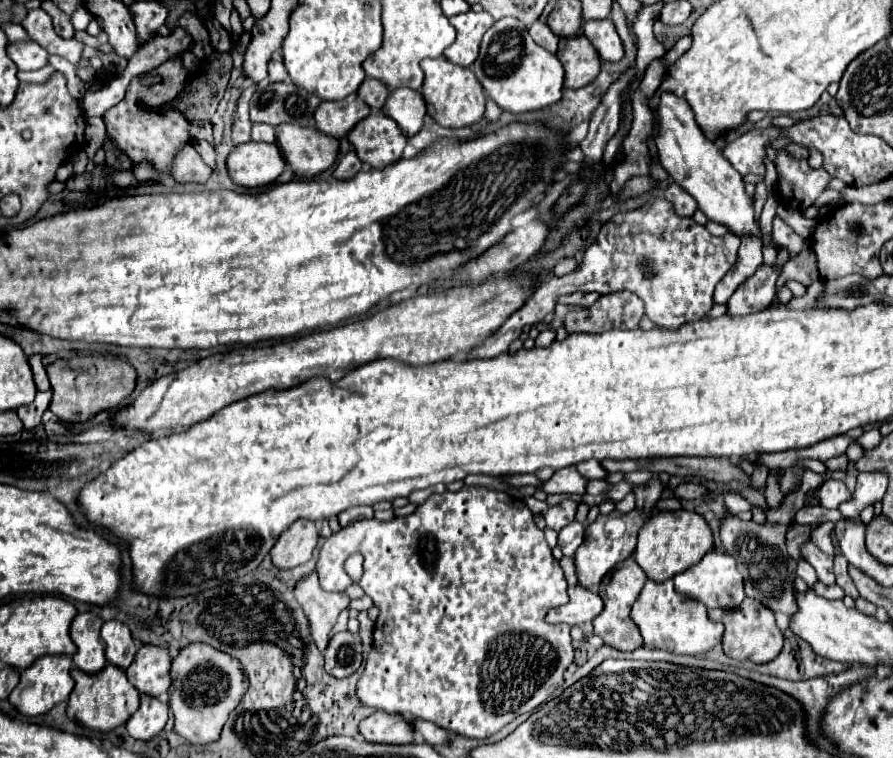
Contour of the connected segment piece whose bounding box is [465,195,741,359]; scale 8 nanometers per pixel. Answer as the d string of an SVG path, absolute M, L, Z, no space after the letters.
M651 197L643 207L611 217L601 227L595 243L587 249L577 271L563 277L553 275L539 285L535 295L515 311L487 343L481 343L465 357L491 359L501 355L515 339L519 339L523 327L543 321L543 317L555 309L557 297L573 291L597 291L605 295L627 289L643 299L645 315L655 325L667 329L677 329L691 319L703 319L715 305L715 285L737 261L739 243L739 237L733 233L715 237L705 225L695 223L693 217L679 217L665 197Z

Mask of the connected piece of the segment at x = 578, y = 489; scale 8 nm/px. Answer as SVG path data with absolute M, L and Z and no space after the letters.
M563 467L563 471L557 471L549 481L541 483L537 489L549 493L585 493L589 479L583 479L583 475L575 467Z

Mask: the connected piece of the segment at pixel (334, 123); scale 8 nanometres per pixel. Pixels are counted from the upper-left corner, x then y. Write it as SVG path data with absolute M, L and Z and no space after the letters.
M355 93L341 101L321 101L315 111L315 125L325 135L335 139L345 137L355 123L365 119L371 113L367 103L363 103Z

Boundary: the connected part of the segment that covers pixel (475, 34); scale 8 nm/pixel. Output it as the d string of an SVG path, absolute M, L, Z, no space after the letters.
M467 11L461 15L455 15L449 19L449 23L457 29L457 39L451 47L445 49L443 57L459 67L469 67L479 53L479 43L483 33L487 31L487 27L491 27L495 19L487 13L475 13L475 11Z

